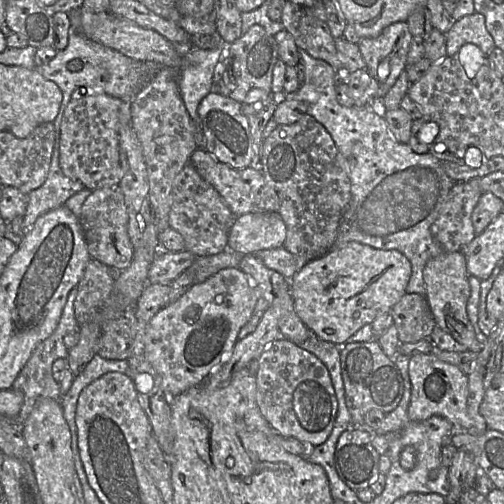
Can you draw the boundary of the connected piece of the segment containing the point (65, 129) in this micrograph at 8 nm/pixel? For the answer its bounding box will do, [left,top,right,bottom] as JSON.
[60,94,125,191]

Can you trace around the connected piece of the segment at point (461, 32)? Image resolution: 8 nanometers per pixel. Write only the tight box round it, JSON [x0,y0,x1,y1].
[445,12,496,56]

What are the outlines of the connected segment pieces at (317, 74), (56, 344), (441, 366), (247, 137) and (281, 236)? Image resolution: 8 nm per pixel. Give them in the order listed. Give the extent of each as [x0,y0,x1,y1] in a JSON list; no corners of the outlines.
[[284,48,454,296],[12,288,80,426],[408,354,474,429],[198,85,256,169],[228,212,287,254]]

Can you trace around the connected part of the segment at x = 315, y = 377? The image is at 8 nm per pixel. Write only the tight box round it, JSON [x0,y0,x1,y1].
[256,337,338,447]

